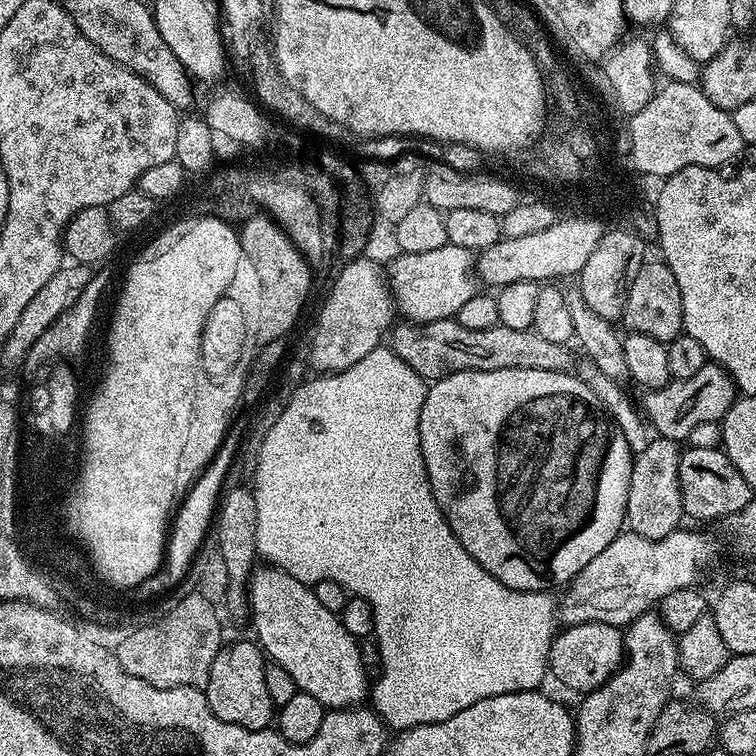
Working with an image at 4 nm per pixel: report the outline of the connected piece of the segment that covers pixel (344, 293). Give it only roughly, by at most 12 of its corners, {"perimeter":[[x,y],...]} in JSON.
{"perimeter":[[343,265],[310,347],[317,373],[381,347],[397,307],[385,269]]}

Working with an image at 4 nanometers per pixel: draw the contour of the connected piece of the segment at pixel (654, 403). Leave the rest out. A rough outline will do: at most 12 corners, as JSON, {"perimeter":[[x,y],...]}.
{"perimeter":[[720,365],[645,391],[657,437],[684,442],[738,399]]}

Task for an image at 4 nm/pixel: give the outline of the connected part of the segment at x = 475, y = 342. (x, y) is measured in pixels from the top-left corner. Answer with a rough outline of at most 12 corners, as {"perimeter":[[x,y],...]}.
{"perimeter":[[400,322],[386,340],[435,382],[466,370],[567,372],[572,356],[532,328]]}

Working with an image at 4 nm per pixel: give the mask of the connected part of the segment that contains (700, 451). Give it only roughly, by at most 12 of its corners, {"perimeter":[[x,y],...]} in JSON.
{"perimeter":[[719,447],[681,451],[684,516],[731,518],[754,498]]}

